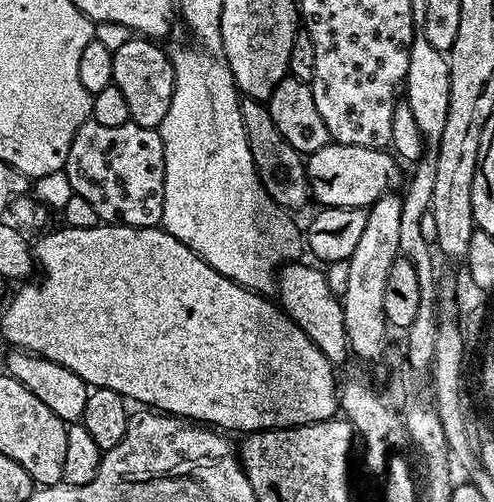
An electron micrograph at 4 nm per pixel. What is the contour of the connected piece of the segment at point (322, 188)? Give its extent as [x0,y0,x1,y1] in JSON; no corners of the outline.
[305,143,398,209]

